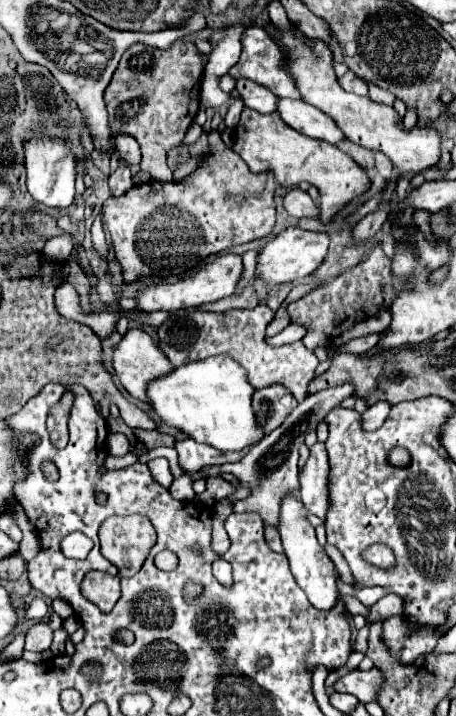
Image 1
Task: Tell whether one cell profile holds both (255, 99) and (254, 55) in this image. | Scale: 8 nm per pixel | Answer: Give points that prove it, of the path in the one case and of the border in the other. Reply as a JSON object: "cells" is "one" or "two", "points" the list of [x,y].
{"cells":"two","points":[[237,80],[249,79],[254,83],[259,83],[260,85],[269,87],[270,91],[273,91],[279,98]]}

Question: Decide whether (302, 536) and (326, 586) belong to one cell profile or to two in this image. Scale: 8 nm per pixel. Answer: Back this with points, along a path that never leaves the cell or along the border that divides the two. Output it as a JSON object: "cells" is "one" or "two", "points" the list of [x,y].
{"cells":"one","points":[[324,590]]}

